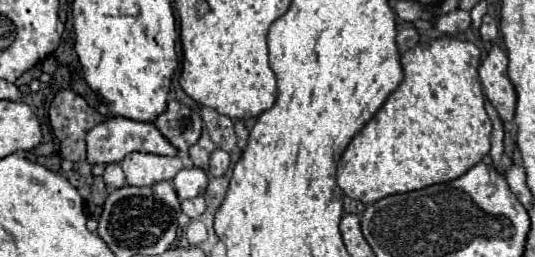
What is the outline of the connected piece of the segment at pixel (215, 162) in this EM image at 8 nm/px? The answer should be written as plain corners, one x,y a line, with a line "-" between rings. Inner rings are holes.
215,148
211,152
211,158
209,158
211,176
219,178
219,176
223,176
227,172
227,168
229,168
229,154
225,150
221,150
221,148

